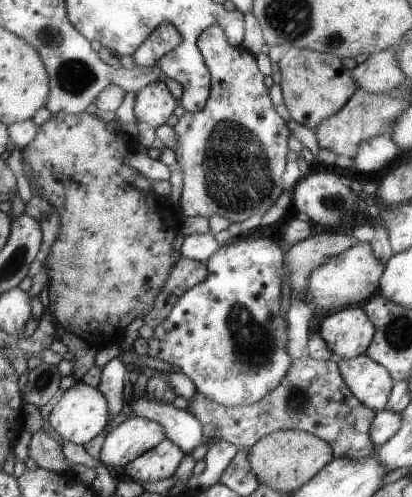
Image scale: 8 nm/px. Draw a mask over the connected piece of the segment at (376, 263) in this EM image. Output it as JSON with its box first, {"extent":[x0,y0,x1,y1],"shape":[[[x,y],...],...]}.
{"extent":[304,243,387,311],"shape":[[[358,243],[352,249],[346,249],[336,255],[329,263],[320,265],[308,277],[308,293],[304,301],[315,310],[334,311],[349,306],[364,305],[379,293],[381,280],[387,265],[384,265],[372,251],[371,243]]]}

